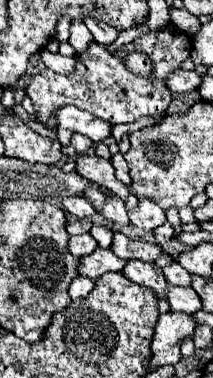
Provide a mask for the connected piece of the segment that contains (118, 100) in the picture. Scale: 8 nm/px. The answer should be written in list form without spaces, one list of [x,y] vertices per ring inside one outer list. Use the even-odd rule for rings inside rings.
[[[168,26],[156,34],[146,34],[140,40],[134,42],[136,50],[146,54],[150,58],[150,62],[154,64],[154,72],[150,72],[148,78],[144,76],[134,76],[126,64],[124,58],[116,60],[116,54],[110,54],[102,44],[92,42],[90,48],[80,54],[80,60],[76,64],[76,70],[68,76],[56,74],[56,72],[40,72],[38,76],[34,76],[30,80],[30,86],[26,88],[34,110],[38,114],[38,122],[56,130],[56,120],[54,120],[54,110],[66,104],[74,104],[80,110],[86,110],[94,116],[104,118],[106,122],[114,124],[130,124],[136,122],[142,116],[154,116],[154,118],[162,118],[164,110],[168,108],[170,100],[172,100],[172,92],[170,88],[166,88],[166,76],[172,76],[176,70],[180,70],[180,62],[176,58],[174,52],[170,52],[168,48],[154,48],[154,46],[182,46],[182,62],[190,56],[190,48],[192,48],[192,40],[182,34],[180,30]],[[116,106],[122,112],[116,112]]]

